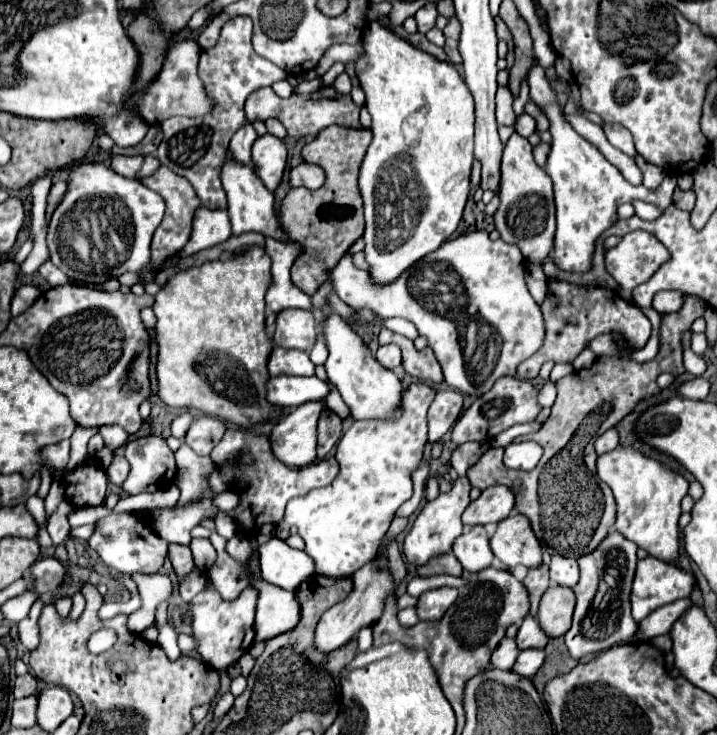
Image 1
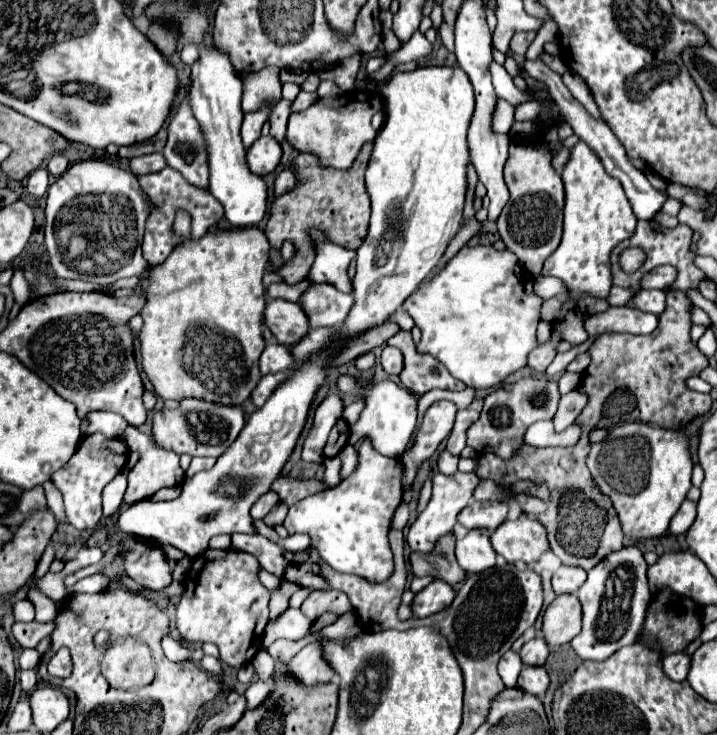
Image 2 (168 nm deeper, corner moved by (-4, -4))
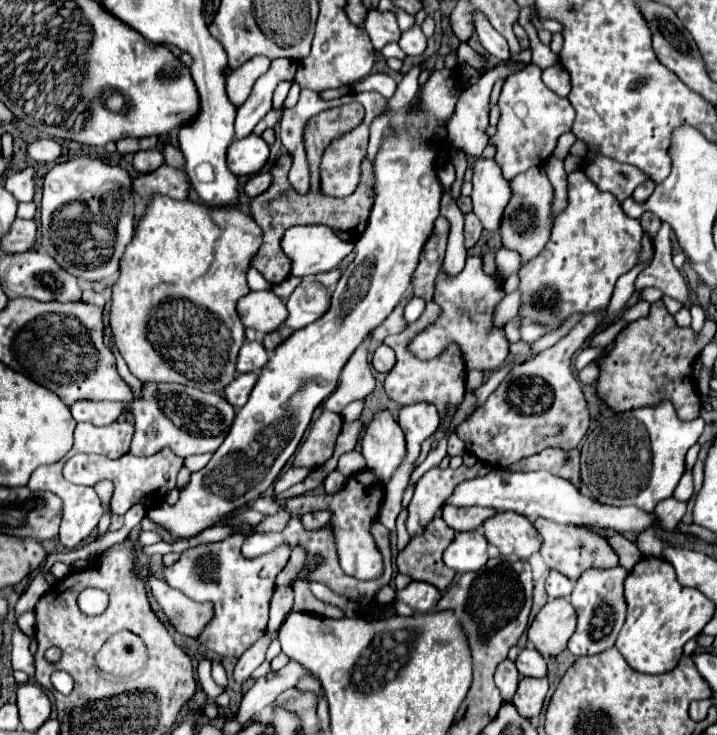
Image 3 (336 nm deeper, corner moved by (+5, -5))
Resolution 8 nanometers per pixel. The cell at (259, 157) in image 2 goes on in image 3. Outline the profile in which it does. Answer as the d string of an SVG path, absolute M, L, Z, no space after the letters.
M257 135L233 141L227 151L227 165L237 177L259 173L267 163L267 159L269 159L269 145Z

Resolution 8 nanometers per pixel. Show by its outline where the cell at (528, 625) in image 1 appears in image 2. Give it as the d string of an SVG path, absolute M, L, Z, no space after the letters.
M534 638L526 642L520 650L520 658L526 666L542 666L548 658L548 644L544 638Z

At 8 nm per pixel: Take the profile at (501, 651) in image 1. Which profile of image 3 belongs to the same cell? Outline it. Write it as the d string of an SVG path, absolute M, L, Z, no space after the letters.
M505 659L497 665L497 671L495 671L495 683L503 695L505 701L511 701L515 691L517 691L517 683L519 683L519 673L517 673L517 667L511 659Z

